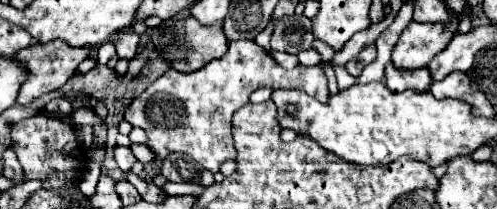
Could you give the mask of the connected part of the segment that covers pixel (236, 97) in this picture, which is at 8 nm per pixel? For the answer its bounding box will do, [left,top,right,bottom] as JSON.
[125,40,329,176]

